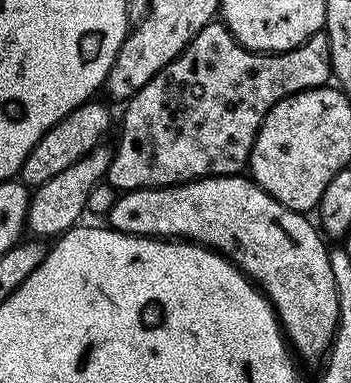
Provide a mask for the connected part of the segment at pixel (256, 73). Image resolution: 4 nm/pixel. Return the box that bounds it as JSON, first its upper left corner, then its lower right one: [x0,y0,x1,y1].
[107,22,331,192]

